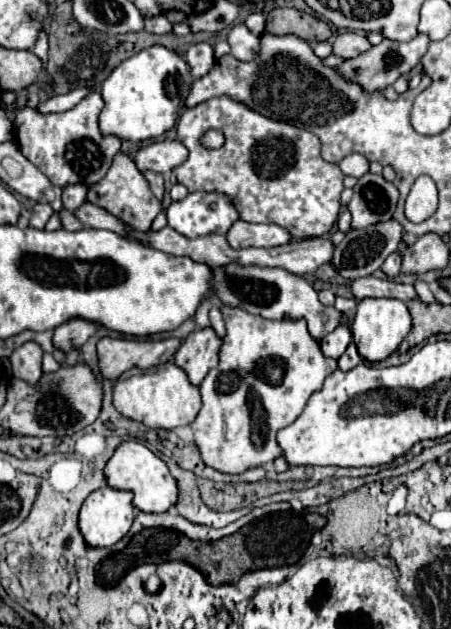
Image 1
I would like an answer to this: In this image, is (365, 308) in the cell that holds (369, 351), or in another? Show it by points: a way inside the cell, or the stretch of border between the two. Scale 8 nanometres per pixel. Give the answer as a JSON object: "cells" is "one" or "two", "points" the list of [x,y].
{"cells":"one","points":[[374,318]]}

